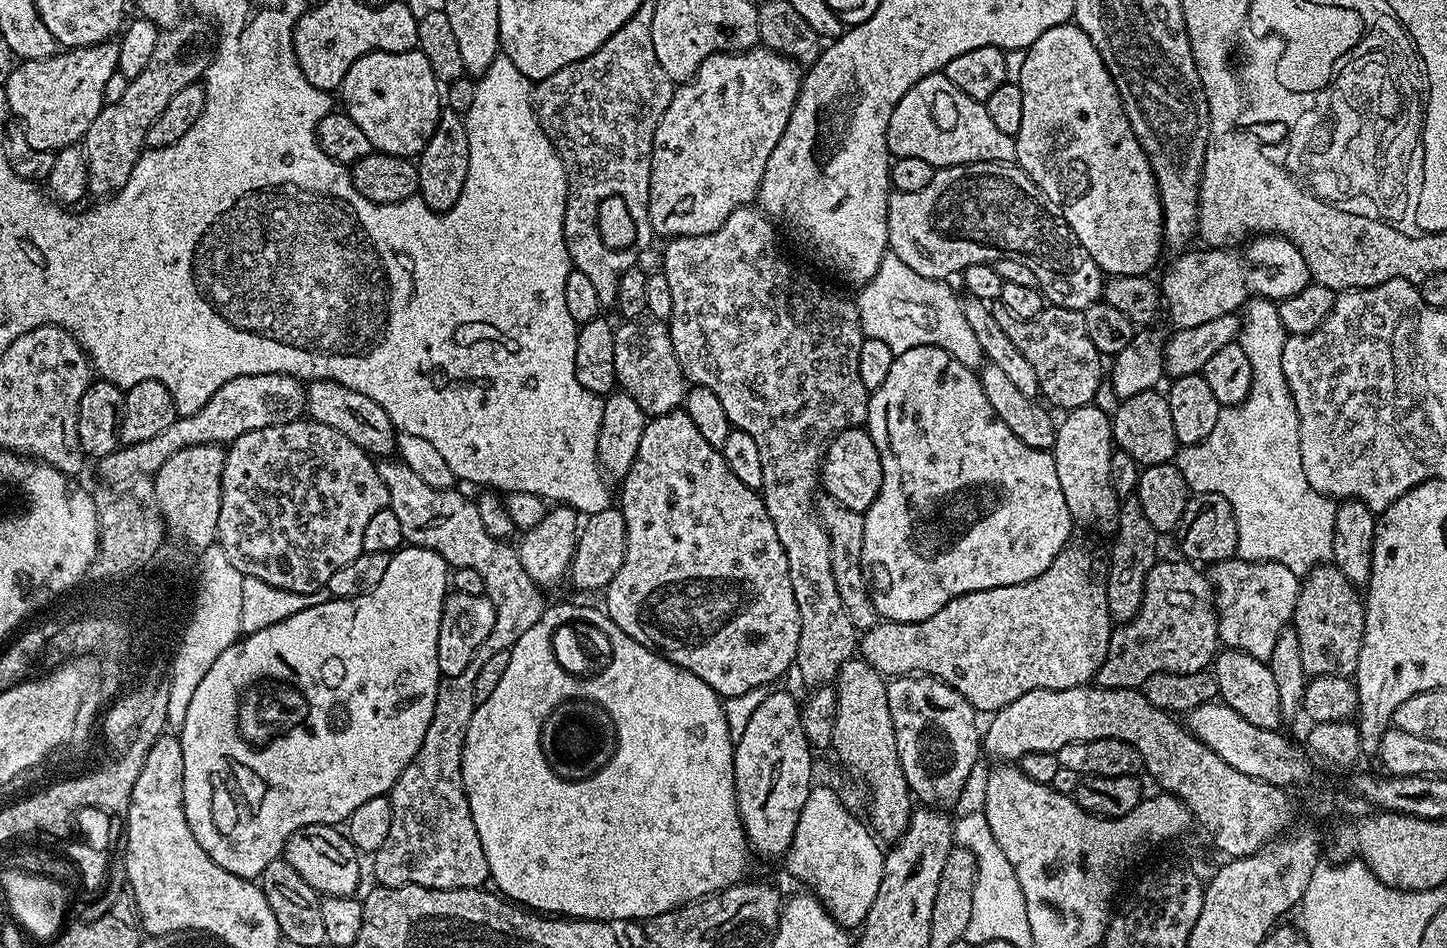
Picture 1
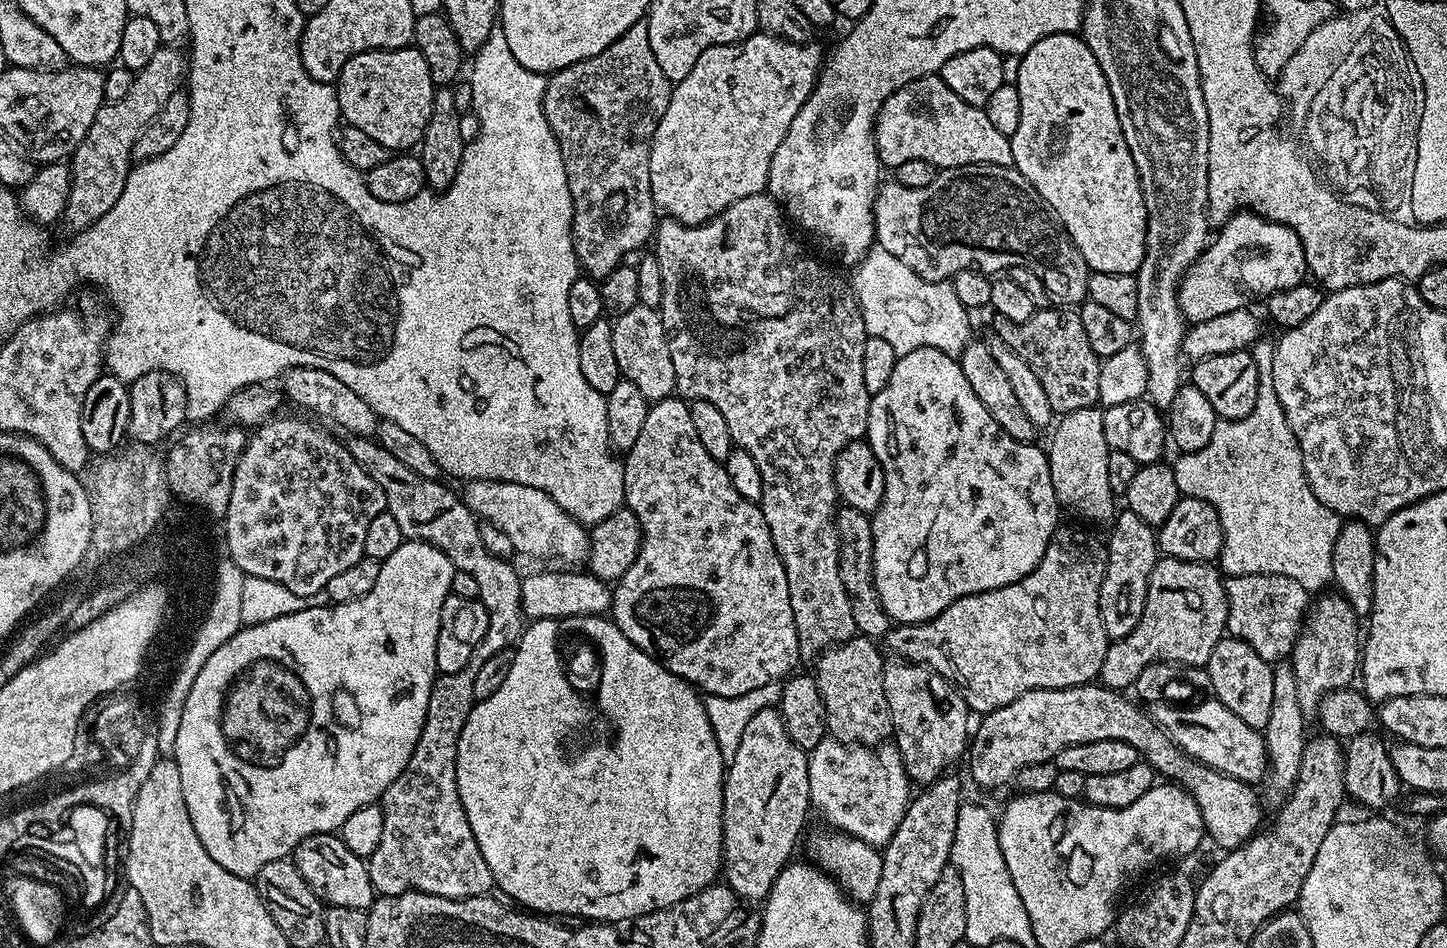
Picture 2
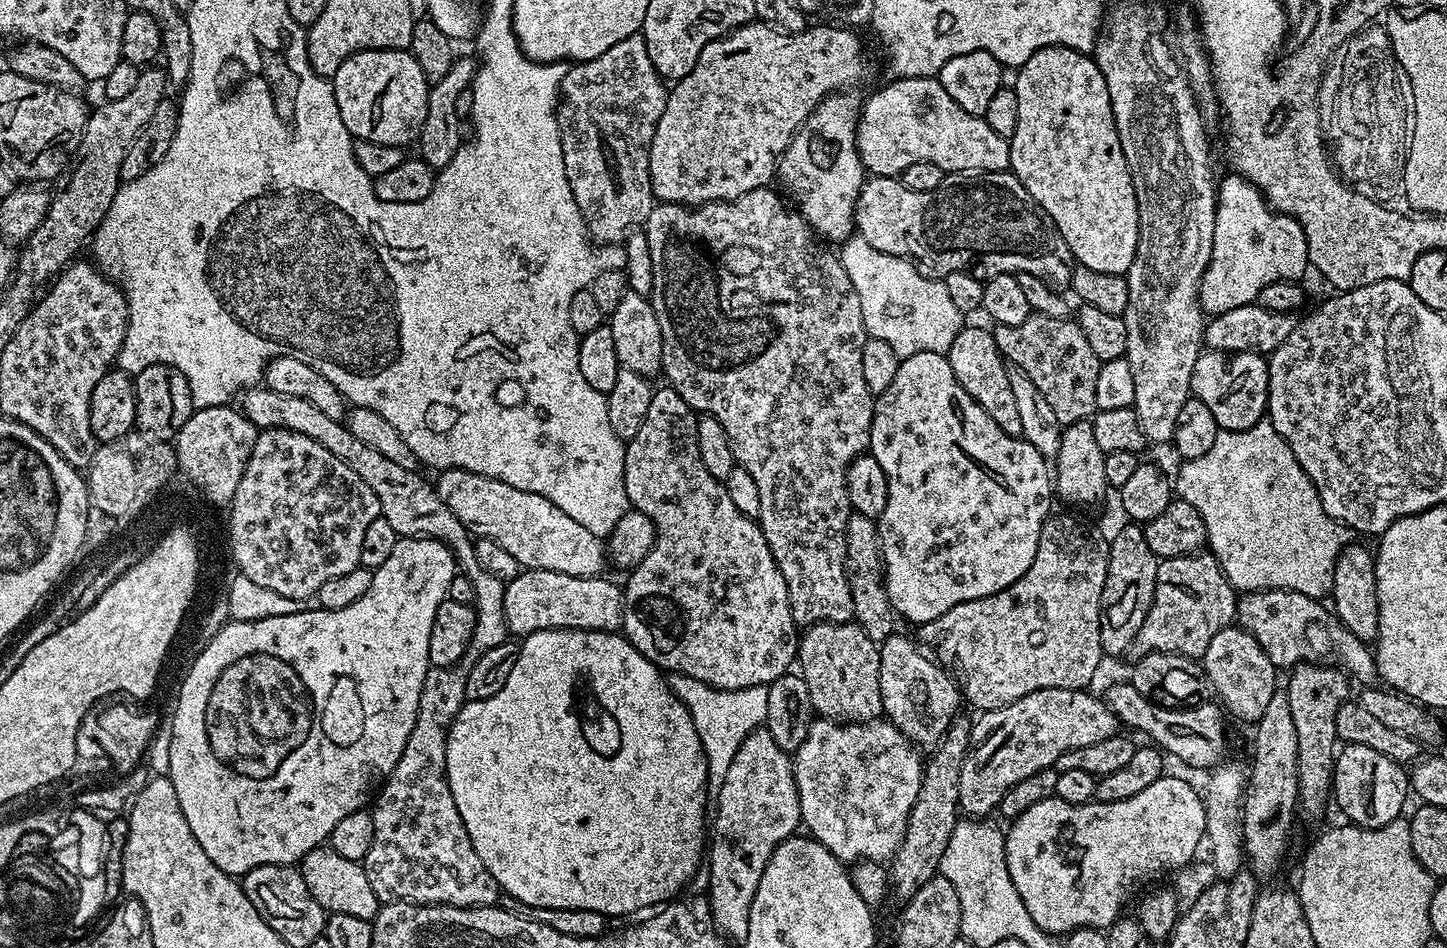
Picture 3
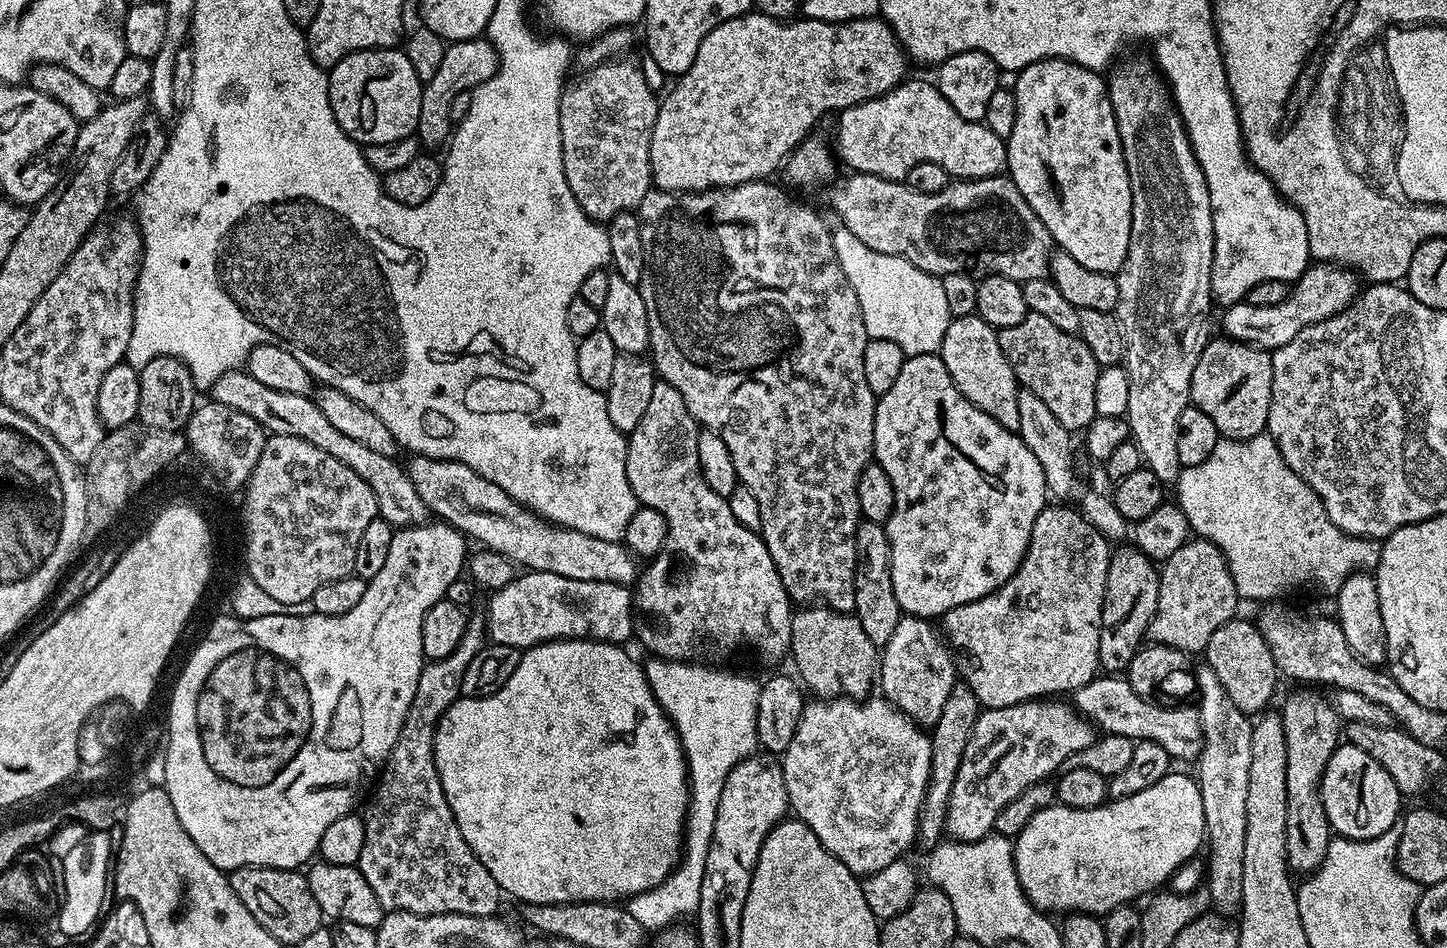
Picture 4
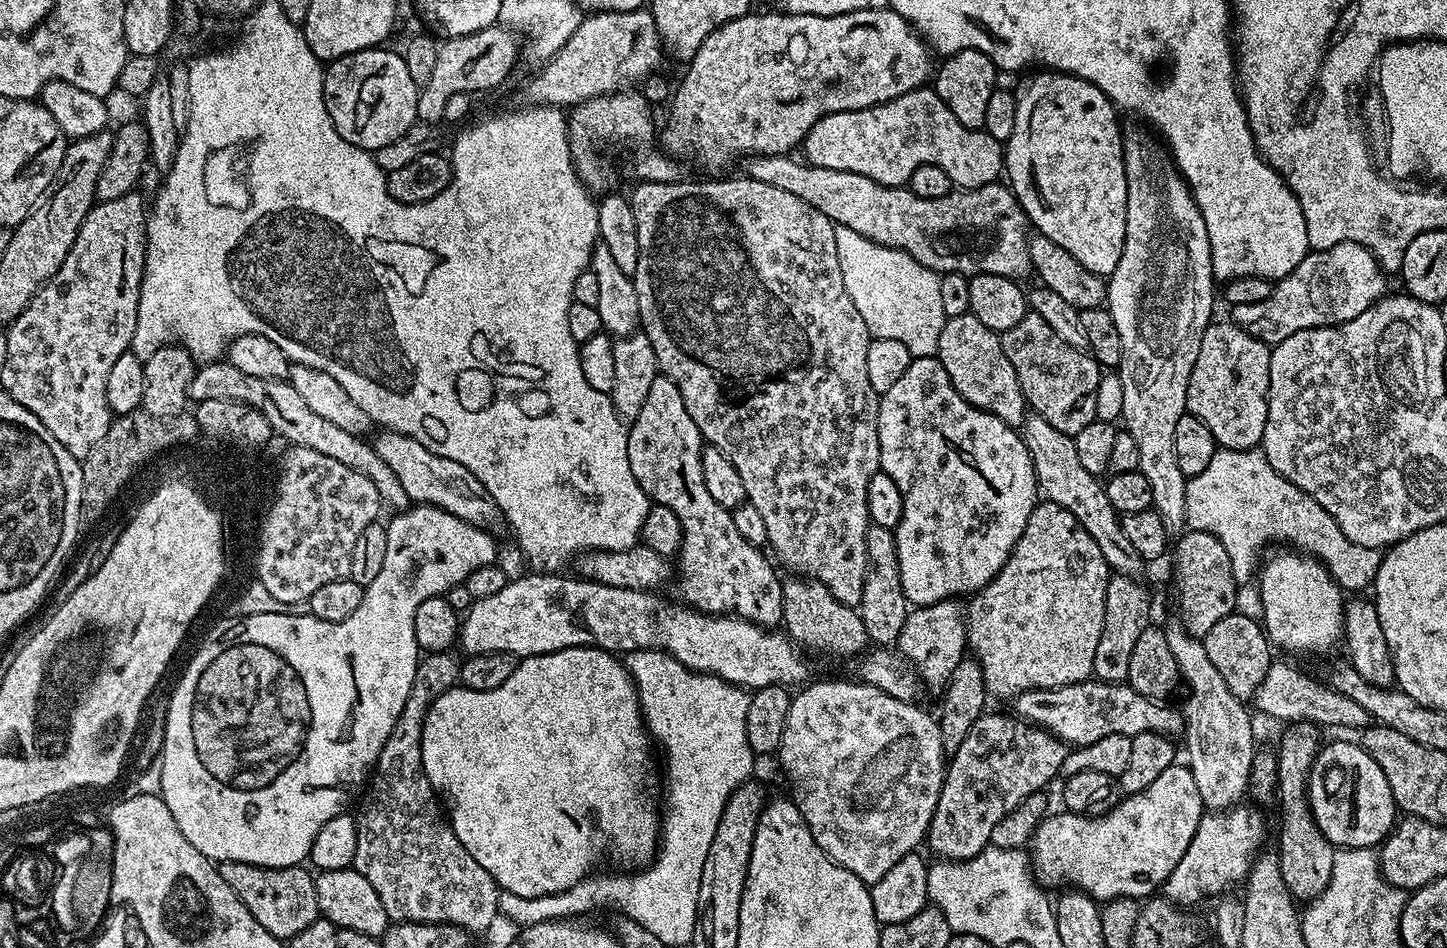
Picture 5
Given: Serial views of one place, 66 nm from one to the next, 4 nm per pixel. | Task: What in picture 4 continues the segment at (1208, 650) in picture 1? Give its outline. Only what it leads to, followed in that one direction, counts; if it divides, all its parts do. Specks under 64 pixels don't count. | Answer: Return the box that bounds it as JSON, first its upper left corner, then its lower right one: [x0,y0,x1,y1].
[1147,538,1242,654]

